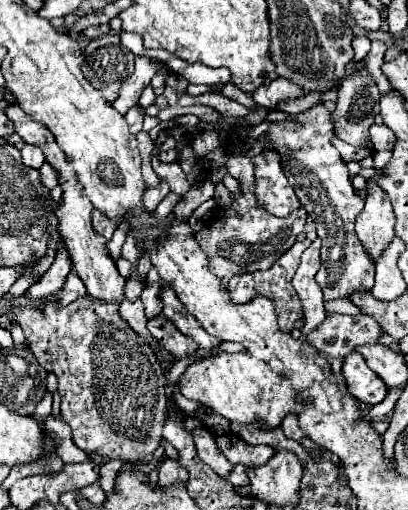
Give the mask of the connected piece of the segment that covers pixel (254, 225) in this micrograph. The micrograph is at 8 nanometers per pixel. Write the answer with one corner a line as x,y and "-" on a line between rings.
233,154
229,157
226,167
228,173
238,179
242,191
240,195
232,193
234,201
230,207
216,207
212,223
206,223
196,233
196,241
202,245
202,249
206,249
206,255
210,257
210,271
222,279
230,279
248,271
270,269
270,265
294,245
296,237
306,225
304,207
298,207
288,217
274,217
272,213
266,213
266,209
260,207
254,195
254,163
251,158
244,157
243,154

